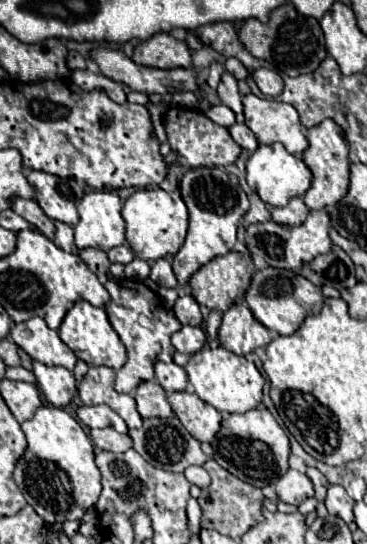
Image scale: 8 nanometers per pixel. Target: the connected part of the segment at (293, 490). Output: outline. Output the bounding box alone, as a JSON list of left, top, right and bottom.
[276,470,314,506]

